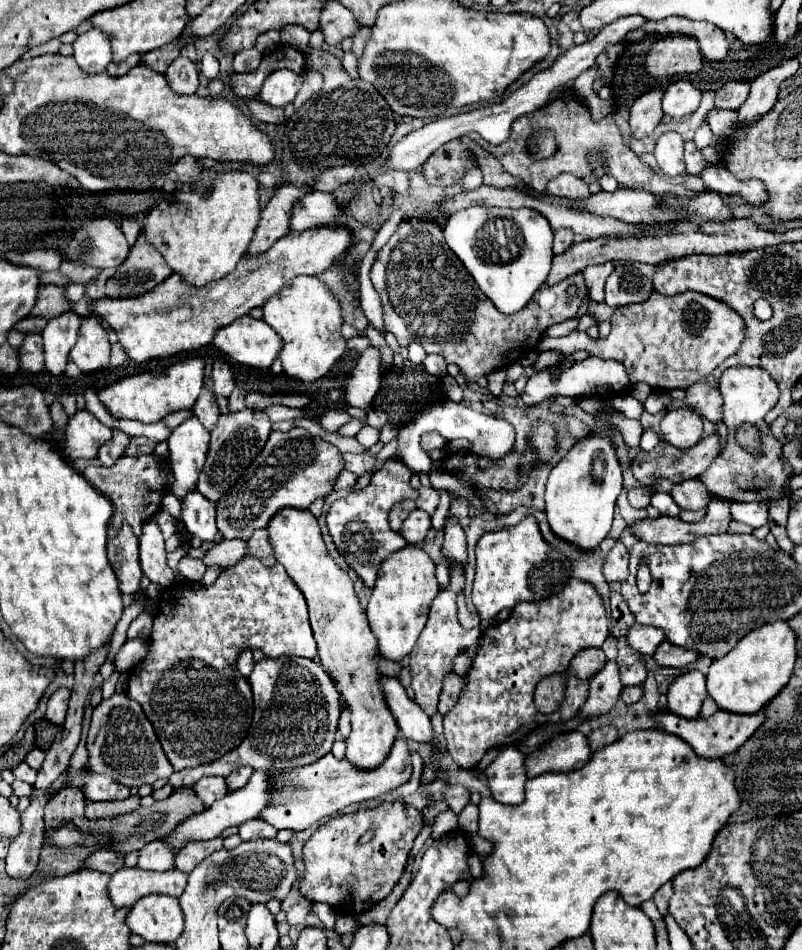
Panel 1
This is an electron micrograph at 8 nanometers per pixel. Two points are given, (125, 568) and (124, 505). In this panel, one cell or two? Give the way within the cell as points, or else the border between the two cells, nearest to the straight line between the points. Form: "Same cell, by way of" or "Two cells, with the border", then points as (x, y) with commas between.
Two cells, with the border (108, 540), (112, 540), (117, 536), (124, 523), (128, 523), (128, 527), (131, 527), (135, 536), (138, 537)

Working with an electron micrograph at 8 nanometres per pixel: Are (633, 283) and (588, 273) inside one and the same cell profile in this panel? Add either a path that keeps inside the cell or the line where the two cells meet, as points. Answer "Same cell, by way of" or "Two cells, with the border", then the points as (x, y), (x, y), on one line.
Two cells, with the border (604, 301), (604, 289), (606, 286), (606, 281), (607, 278), (613, 273), (615, 264)

